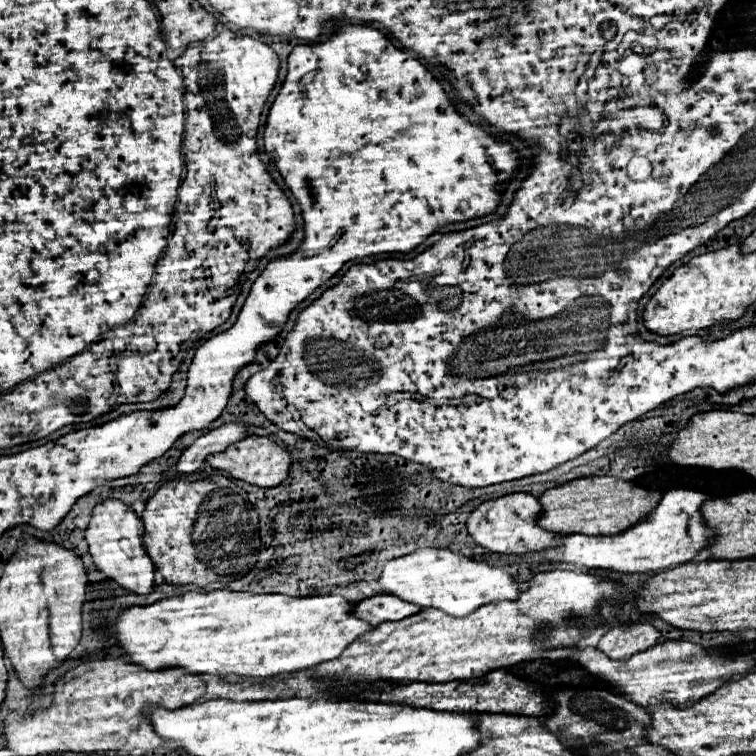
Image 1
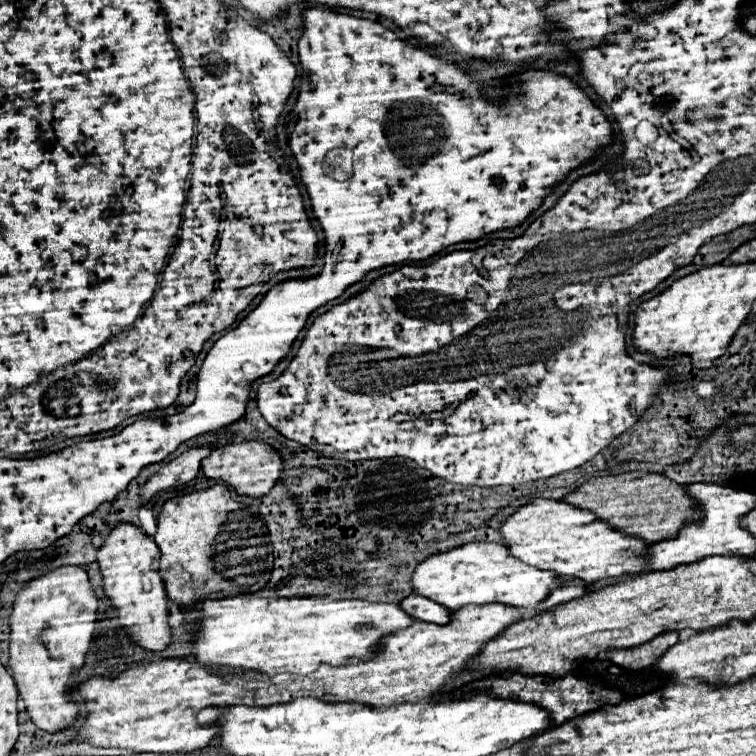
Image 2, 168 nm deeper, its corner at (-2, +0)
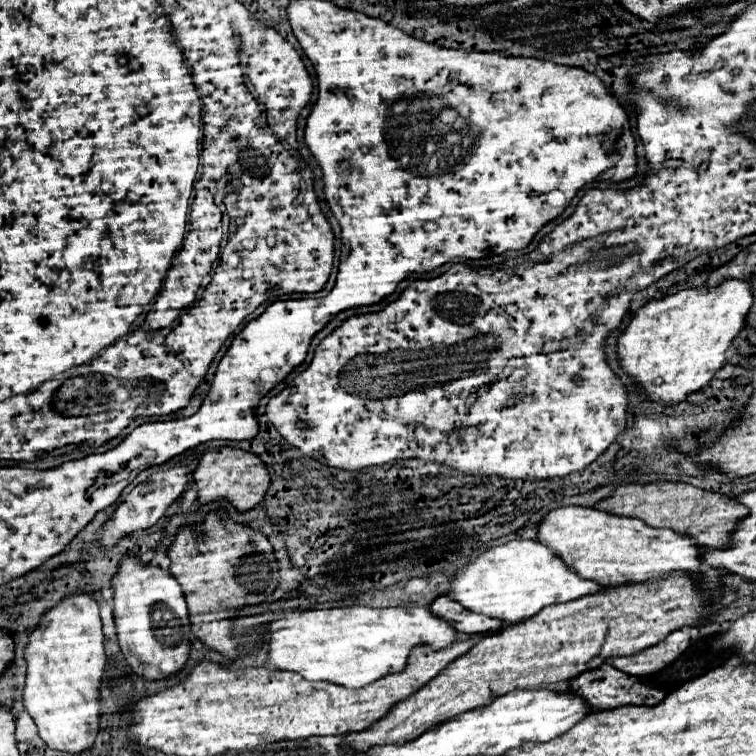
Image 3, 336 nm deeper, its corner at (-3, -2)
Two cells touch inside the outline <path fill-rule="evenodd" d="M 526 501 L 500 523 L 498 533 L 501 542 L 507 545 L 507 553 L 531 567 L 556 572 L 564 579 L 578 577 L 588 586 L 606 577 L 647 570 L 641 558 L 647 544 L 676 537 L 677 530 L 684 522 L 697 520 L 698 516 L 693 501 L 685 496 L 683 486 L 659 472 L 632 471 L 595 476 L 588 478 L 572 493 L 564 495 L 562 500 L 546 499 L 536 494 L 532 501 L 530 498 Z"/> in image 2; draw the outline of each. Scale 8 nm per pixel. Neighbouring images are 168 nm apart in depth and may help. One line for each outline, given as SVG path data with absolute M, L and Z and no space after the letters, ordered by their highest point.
M632 471L591 477L581 487L564 495L561 501L591 511L614 531L643 539L647 544L676 537L684 522L697 520L698 516L693 501L685 496L683 486L659 472Z
M536 494L532 501L530 498L526 501L508 515L498 529L501 542L507 545L507 553L512 557L531 567L556 572L564 579L578 577L588 586L606 577L647 570L641 558L647 549L643 539L616 532L591 511L578 509L561 500L546 499Z

